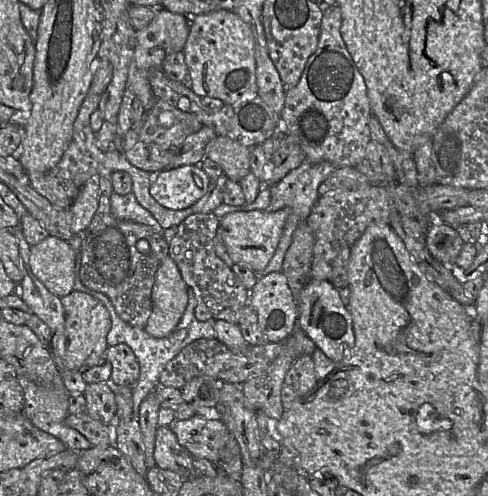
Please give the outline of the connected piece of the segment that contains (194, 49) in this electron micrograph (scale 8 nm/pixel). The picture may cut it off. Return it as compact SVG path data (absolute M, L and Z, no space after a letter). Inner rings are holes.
M227 9L191 16L190 31L183 49L190 76L190 88L200 97L220 99L224 104L242 103L258 96L255 40L253 33L235 12Z

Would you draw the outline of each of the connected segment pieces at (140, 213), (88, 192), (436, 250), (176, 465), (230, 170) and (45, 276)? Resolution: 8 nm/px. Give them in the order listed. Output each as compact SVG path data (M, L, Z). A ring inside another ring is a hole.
M113 192L110 204L111 211L116 218L148 225L158 234L164 235L165 229L147 209L139 204L132 192L126 195Z
M92 178L81 188L71 210L71 230L73 235L82 234L90 225L99 205L99 181Z
M449 224L431 225L427 234L427 248L437 261L445 266L454 267L465 242Z
M158 427L154 449L156 466L179 474L184 480L194 476L193 460L189 451L179 444L170 427Z
M217 136L206 145L205 154L221 166L229 179L239 183L251 172L250 150L227 136Z
M49 235L31 246L29 263L52 294L61 298L74 290L75 252L66 240Z

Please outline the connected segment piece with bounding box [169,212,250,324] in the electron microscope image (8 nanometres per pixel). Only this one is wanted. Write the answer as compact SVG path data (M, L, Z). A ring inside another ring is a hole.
M213 212L189 215L176 227L177 233L169 243L169 255L177 264L182 278L188 287L194 291L197 301L195 316L198 320L206 321L215 319L239 324L242 312L249 303L250 291L247 290L233 270L216 255L214 237L219 227L219 221L220 219Z

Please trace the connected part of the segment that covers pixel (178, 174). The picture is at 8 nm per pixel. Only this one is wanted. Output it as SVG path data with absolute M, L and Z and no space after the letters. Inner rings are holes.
M183 165L155 174L150 193L163 207L181 210L202 198L209 185L210 179L200 165Z

